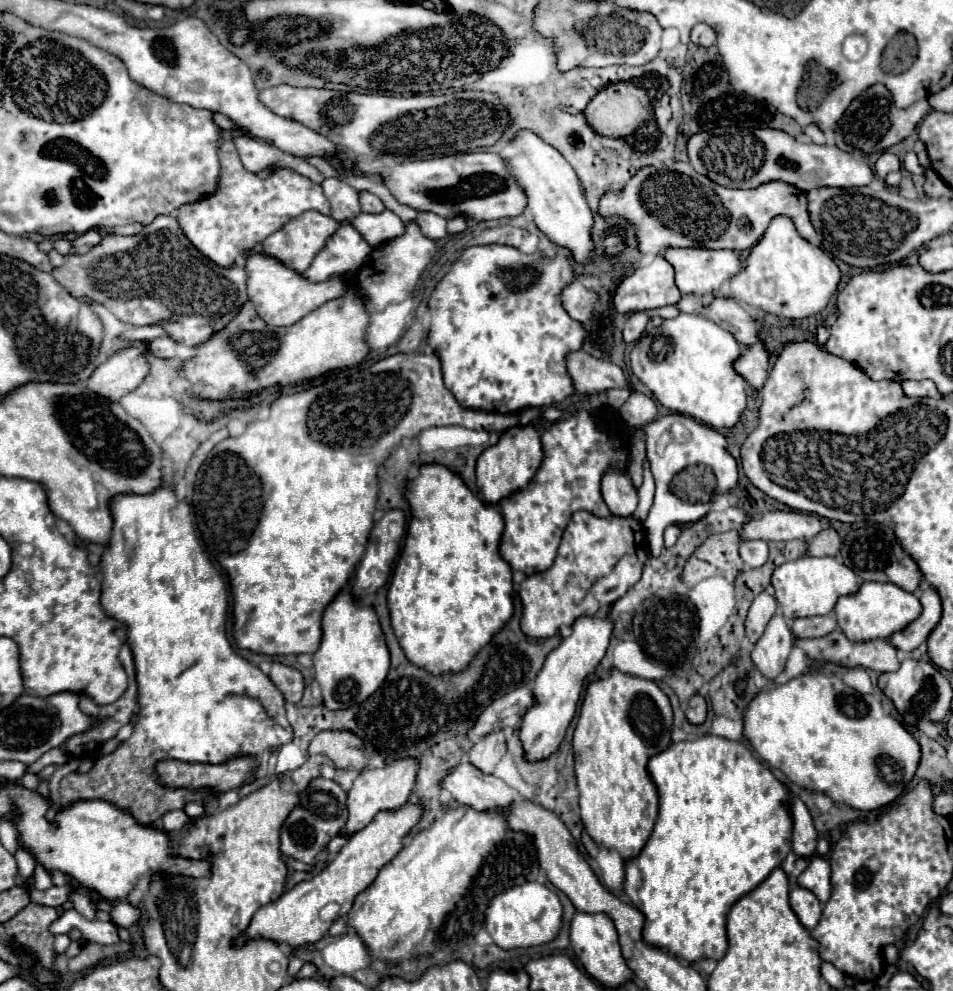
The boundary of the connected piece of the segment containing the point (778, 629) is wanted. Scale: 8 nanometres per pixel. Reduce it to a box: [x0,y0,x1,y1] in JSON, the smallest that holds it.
[751,614,793,680]

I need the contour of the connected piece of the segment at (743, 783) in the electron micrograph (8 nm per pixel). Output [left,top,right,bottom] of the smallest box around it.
[625,734,793,962]

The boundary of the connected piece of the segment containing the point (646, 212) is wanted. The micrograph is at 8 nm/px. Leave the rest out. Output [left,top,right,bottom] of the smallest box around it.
[599,162,821,256]

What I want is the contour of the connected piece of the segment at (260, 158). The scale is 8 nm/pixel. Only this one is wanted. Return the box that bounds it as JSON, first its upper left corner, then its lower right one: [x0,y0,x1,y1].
[233,134,323,182]

